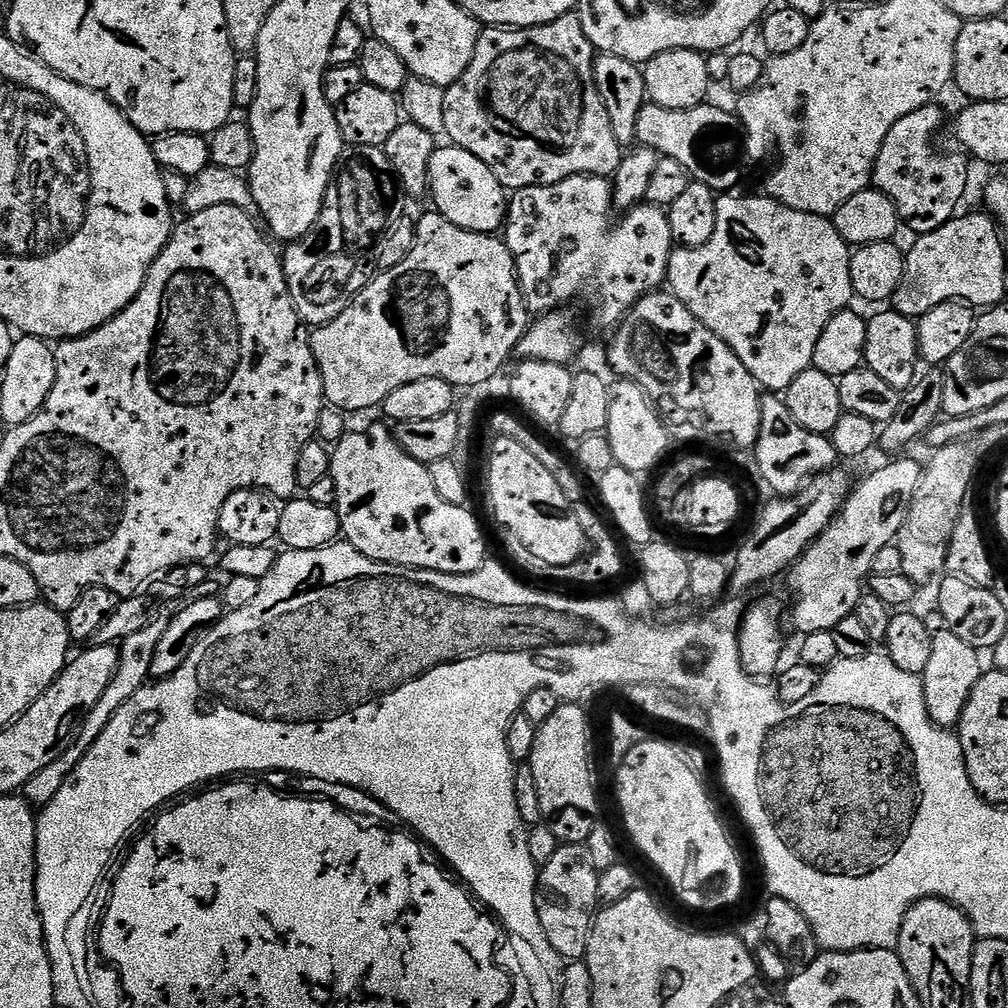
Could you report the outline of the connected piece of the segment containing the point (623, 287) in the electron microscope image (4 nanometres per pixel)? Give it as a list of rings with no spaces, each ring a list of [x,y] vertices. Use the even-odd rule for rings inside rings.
[[[660,156],[650,177],[647,202],[627,209],[623,213],[624,220],[617,224],[612,224],[612,185],[603,176],[571,176],[550,186],[515,189],[508,201],[508,219],[504,222],[502,239],[516,263],[516,280],[520,283],[524,305],[529,313],[554,312],[568,306],[579,296],[588,296],[593,322],[600,328],[615,330],[643,296],[657,291],[667,281],[674,241],[665,210],[685,192],[688,183],[688,172],[678,166],[674,158]]]

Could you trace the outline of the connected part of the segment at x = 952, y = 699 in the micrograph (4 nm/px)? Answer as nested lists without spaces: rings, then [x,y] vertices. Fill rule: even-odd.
[[[940,626],[933,631],[930,642],[930,662],[922,673],[926,710],[938,728],[955,729],[962,718],[962,710],[982,675],[981,653],[974,646],[966,646],[958,634]]]

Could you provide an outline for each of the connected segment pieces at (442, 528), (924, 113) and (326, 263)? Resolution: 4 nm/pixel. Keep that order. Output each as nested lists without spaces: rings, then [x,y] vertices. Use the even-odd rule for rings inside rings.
[[[368,428],[365,432],[349,431],[348,435],[341,438],[330,452],[332,458],[332,471],[330,473],[334,486],[336,487],[335,509],[340,519],[340,531],[347,543],[354,545],[366,558],[378,561],[379,564],[396,564],[399,568],[421,568],[424,572],[444,572],[448,576],[461,576],[467,572],[478,572],[486,563],[484,557],[484,532],[480,524],[467,511],[467,507],[458,504],[448,504],[434,490],[431,471],[425,465],[410,458],[404,450],[398,446],[395,435],[384,428]]]
[[[933,102],[914,110],[914,114],[906,114],[906,118],[898,118],[894,126],[890,126],[890,134],[886,134],[886,142],[882,142],[882,150],[878,150],[878,158],[874,162],[872,184],[876,191],[886,194],[900,215],[901,225],[909,228],[912,234],[923,234],[938,230],[938,226],[946,226],[953,216],[961,211],[960,203],[968,192],[969,157],[963,151],[943,152],[936,145],[936,135],[944,128],[944,112],[939,103]]]
[[[348,146],[340,153],[340,161],[332,173],[332,180],[322,202],[320,217],[300,240],[291,241],[283,249],[282,259],[286,286],[301,321],[308,326],[323,326],[336,320],[342,310],[350,307],[352,299],[372,279],[377,271],[376,239],[386,230],[391,220],[396,220],[405,211],[400,181],[396,179],[383,148],[374,146]]]

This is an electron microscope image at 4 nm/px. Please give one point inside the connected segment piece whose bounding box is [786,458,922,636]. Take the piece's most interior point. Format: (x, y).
(826, 580)

